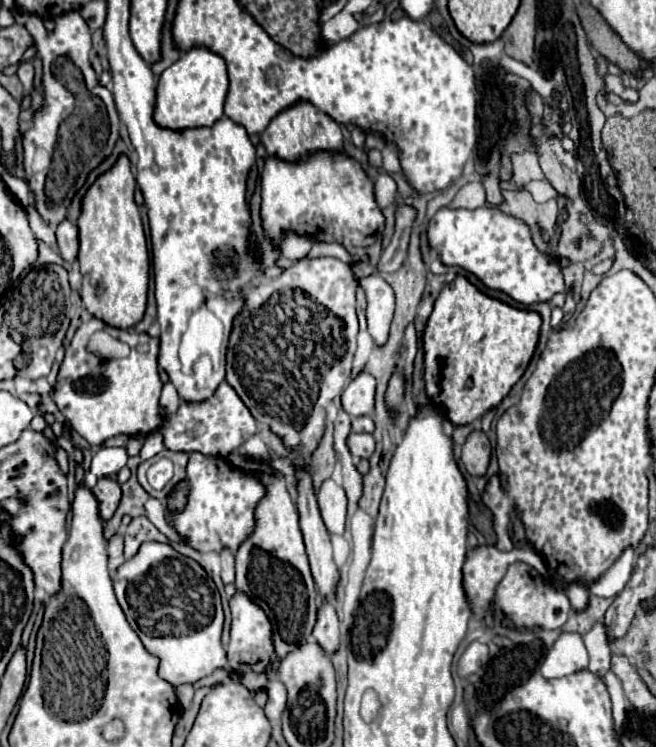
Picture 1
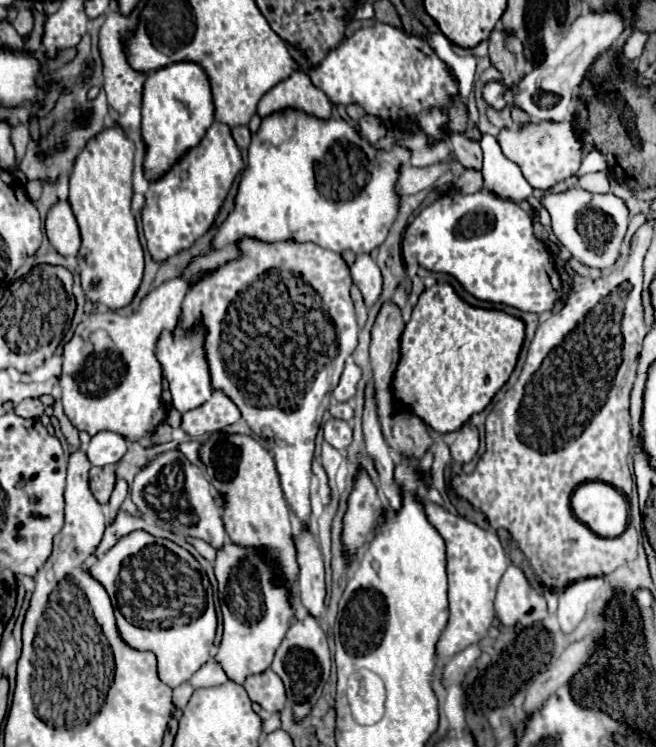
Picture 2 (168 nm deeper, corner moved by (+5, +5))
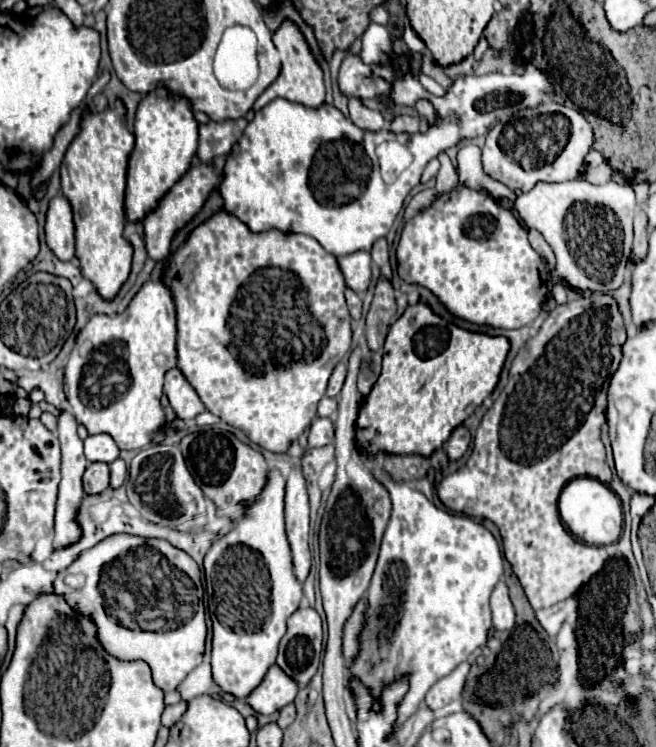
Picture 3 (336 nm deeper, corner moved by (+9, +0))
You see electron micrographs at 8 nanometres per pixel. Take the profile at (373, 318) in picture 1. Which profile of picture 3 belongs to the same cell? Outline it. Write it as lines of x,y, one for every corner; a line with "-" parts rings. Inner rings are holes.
352,252
348,256
340,256
338,264
344,274
346,286
352,288
354,292
362,294
366,292
370,284
370,252

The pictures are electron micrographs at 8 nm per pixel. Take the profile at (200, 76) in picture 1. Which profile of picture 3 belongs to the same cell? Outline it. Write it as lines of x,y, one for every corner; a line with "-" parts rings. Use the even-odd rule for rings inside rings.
156,88
138,106
134,120
136,144
128,158
124,210
128,222
144,222
158,208
166,192
188,172
198,148
198,122
186,98
172,98
166,88

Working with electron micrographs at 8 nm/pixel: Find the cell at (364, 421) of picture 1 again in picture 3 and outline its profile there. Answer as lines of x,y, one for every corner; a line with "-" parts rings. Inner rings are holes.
324,396
322,400
320,400
320,404
318,404
318,416
334,416
336,414
336,398
328,398
328,396

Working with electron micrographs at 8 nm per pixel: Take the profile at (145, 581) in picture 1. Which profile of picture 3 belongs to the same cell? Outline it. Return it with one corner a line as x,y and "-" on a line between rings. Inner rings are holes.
128,534
108,536
108,540
102,540
100,544
96,544
96,548
80,552
80,556
64,572
56,576
52,592
64,596
64,600
68,600
68,604
72,604
72,608
76,608
80,616
88,616
96,624
96,638
110,656
116,656
118,660
124,662
144,660
152,668
154,684
164,692
176,690
178,684
186,678
186,674
202,662
206,622
200,570
198,564
186,552
174,548
166,540
146,540
-
66,574
84,574
86,582
82,590
74,590
68,584
64,584

